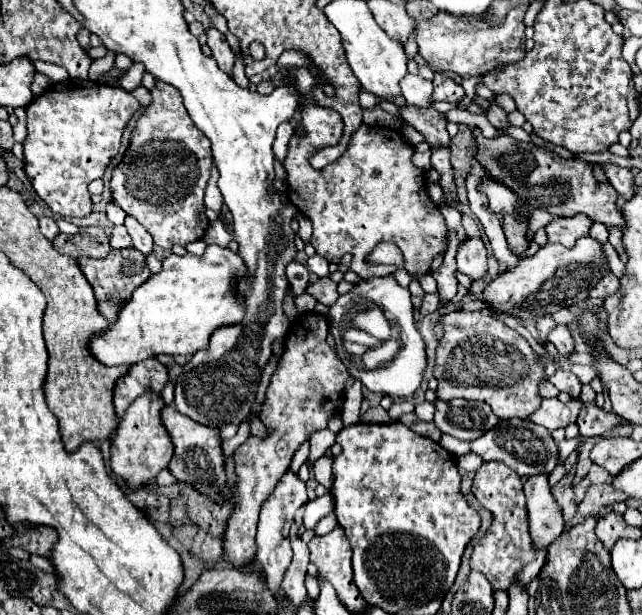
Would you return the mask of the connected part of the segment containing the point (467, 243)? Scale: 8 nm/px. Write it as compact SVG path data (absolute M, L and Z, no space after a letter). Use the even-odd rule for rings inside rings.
M466 237L456 253L458 271L468 275L470 279L480 279L486 273L486 249L480 237Z

